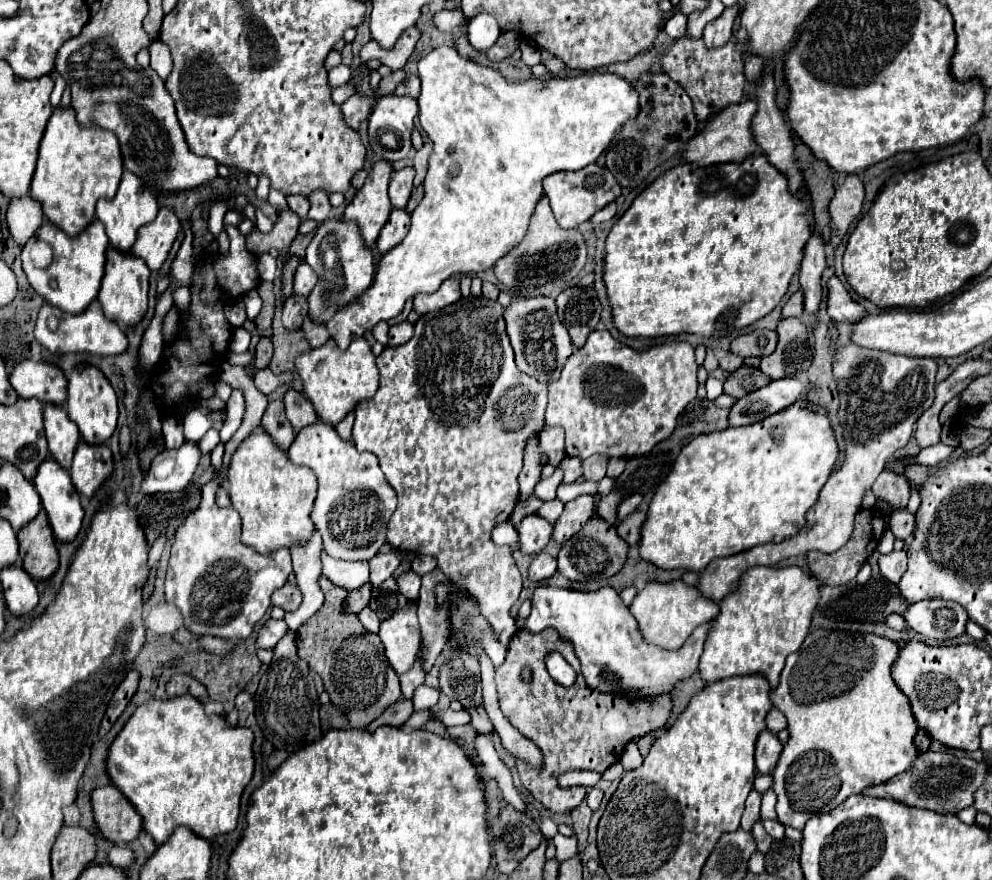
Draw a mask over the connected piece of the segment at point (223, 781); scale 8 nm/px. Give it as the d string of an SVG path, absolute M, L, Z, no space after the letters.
M175 696L169 700L149 700L139 706L123 730L109 746L107 770L111 782L129 796L129 802L143 818L143 830L157 842L167 842L175 826L187 826L201 838L215 838L229 834L237 826L239 802L243 788L253 776L253 732L249 728L231 728L225 718L217 714L205 714L203 704L189 696Z

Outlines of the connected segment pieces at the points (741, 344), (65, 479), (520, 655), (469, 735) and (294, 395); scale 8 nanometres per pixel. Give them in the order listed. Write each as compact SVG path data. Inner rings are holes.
M753 330L743 334L731 342L731 352L745 358L745 356L767 356L777 346L777 332L771 330Z
M47 458L37 468L33 484L41 496L55 538L59 542L71 542L81 528L83 508L69 470L61 470L53 458Z
M547 628L539 634L519 630L507 648L507 658L503 666L495 670L501 712L525 738L533 740L543 754L543 766L531 766L521 760L515 762L519 778L523 786L533 794L533 798L539 800L551 812L571 812L585 798L583 786L559 788L559 774L573 768L593 770L599 774L605 772L611 764L615 764L621 758L621 752L627 742L665 726L673 708L671 694L661 694L655 698L653 704L649 704L643 702L643 698L629 700L621 698L619 694L599 694L599 690L589 690L585 686L585 678L580 674L579 659L575 656L574 650L570 650L570 645L571 642L563 642L553 628ZM552 651L558 651L565 656L578 674L571 688L557 684L549 676L545 668L545 657ZM525 664L533 668L531 684L525 684L519 678L519 672Z
M465 724L465 726L447 728L447 732L449 732L449 736L453 736L455 740L463 740L465 746L469 748L469 758L471 758L475 764L479 764L477 752L475 752L475 744L473 744L473 742L475 742L475 736L477 736L477 730L473 730L471 724Z
M291 390L285 396L285 412L287 412L287 418L293 424L295 432L317 422L317 414L315 414L313 406L309 404L309 400L301 392L295 392L295 390Z

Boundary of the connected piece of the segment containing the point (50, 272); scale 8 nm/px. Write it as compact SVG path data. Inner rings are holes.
M95 220L93 226L89 226L89 230L83 230L81 234L77 234L77 238L69 238L69 234L57 230L57 226L53 226L51 222L45 222L37 230L35 238L41 238L51 244L53 262L45 270L35 268L27 254L29 248L27 246L23 248L23 270L25 270L31 286L53 306L57 306L69 314L83 312L89 306L89 302L93 302L99 294L103 268L105 268L105 252L109 248L109 240L105 238L105 226L101 226L101 222Z

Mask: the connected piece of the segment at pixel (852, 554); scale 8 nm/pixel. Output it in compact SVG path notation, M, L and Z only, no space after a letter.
M861 508L855 516L855 528L853 528L853 534L849 538L849 542L839 548L837 552L833 554L807 554L807 566L809 566L809 572L823 584L829 584L829 586L837 586L837 584L845 584L849 580L853 580L861 568L861 564L871 556L871 552L877 548L883 532L887 528L887 522L879 516L879 512L875 510L865 510Z

